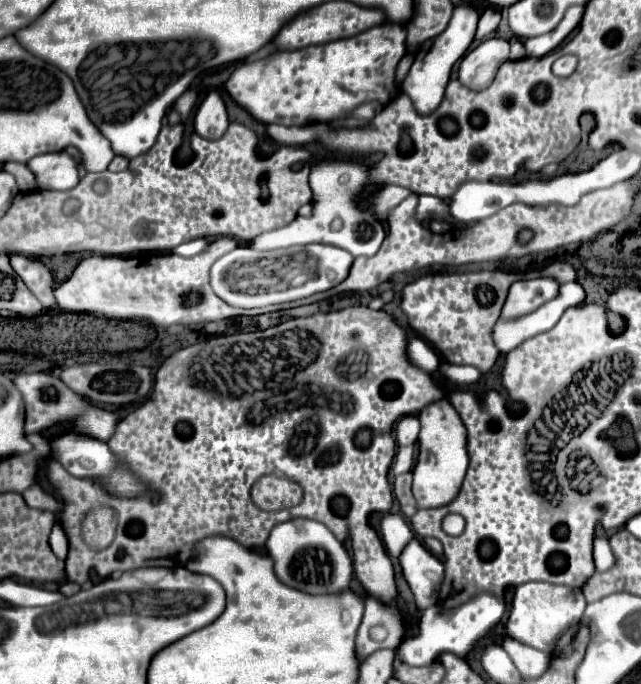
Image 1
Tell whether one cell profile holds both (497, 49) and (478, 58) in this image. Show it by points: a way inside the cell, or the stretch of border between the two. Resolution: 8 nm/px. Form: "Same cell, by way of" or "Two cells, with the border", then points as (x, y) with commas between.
Same cell, by way of (487, 55)

